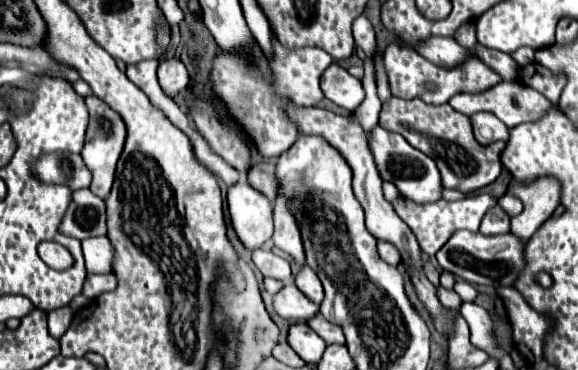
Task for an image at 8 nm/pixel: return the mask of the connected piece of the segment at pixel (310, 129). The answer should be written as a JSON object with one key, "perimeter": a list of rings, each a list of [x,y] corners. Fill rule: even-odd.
{"perimeter":[[[285,103],[285,115],[289,119],[289,123],[293,123],[299,131],[299,135],[319,135],[323,137],[331,147],[335,147],[343,159],[349,163],[351,171],[353,171],[353,191],[355,191],[355,197],[359,199],[361,207],[365,209],[365,225],[367,229],[371,231],[371,235],[375,235],[377,239],[389,239],[391,243],[395,243],[395,247],[401,251],[401,259],[405,265],[409,265],[409,271],[411,271],[411,279],[413,279],[413,285],[417,289],[417,295],[419,299],[425,303],[425,307],[429,309],[433,321],[435,321],[435,327],[437,331],[447,337],[447,331],[451,327],[451,321],[453,321],[453,315],[449,309],[445,309],[437,295],[435,295],[435,287],[433,283],[423,275],[421,271],[421,249],[417,245],[417,239],[415,235],[409,231],[409,227],[399,219],[399,215],[395,213],[393,205],[389,205],[383,197],[383,191],[381,191],[381,177],[377,175],[377,167],[373,163],[373,155],[369,155],[369,147],[365,147],[365,135],[363,135],[363,129],[359,125],[359,121],[355,119],[355,115],[349,115],[349,117],[341,117],[341,115],[335,115],[327,109],[321,109],[321,107],[299,107],[295,103]]]}

